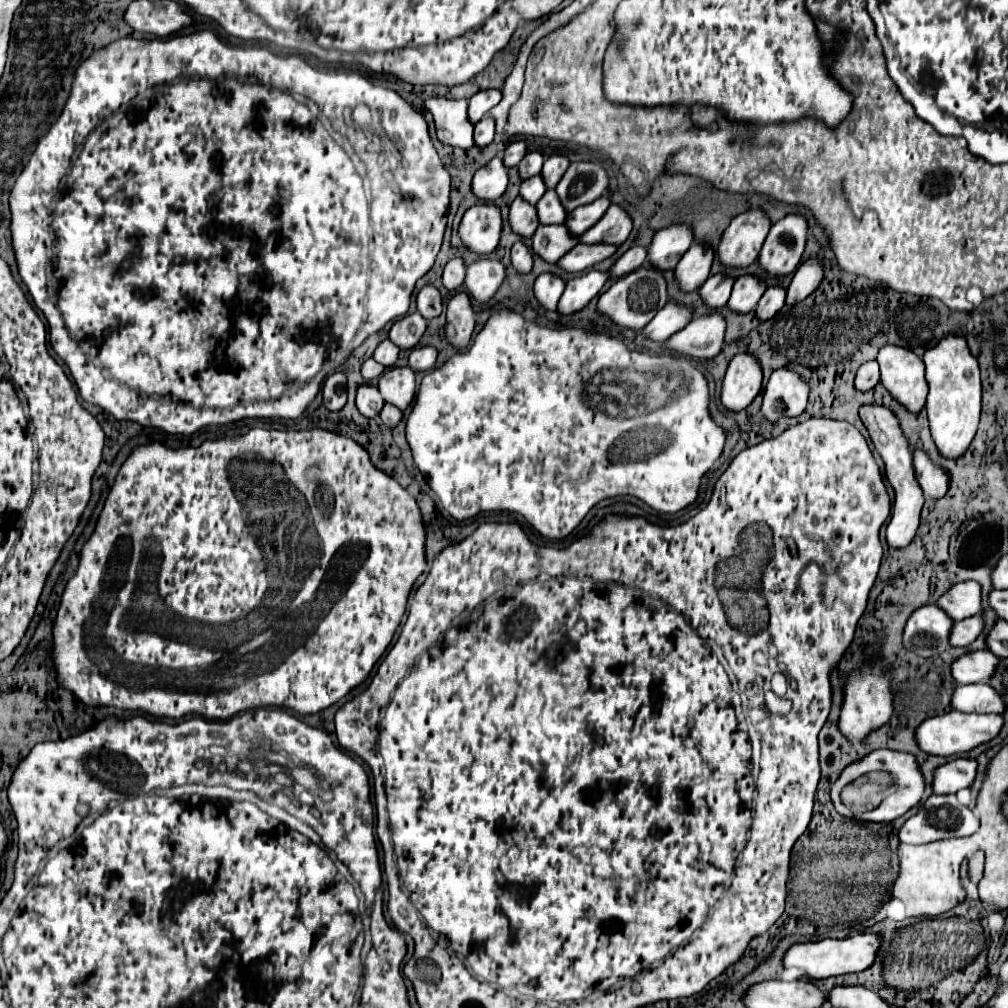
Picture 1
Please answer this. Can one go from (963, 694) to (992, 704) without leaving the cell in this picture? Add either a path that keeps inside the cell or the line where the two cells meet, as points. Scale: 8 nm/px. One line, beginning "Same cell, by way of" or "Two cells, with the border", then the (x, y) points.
Same cell, by way of (979, 699)

